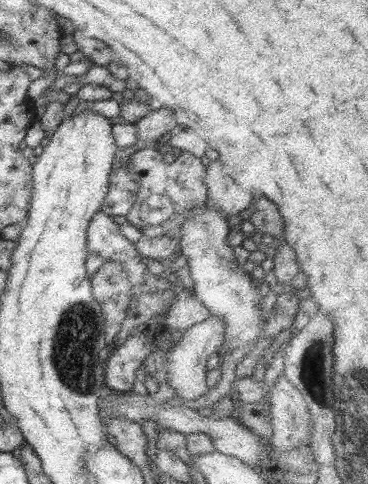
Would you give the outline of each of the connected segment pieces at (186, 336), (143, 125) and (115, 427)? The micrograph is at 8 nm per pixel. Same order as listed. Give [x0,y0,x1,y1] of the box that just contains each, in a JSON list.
[[163,315,225,405],[134,107,176,150],[103,418,146,466]]

